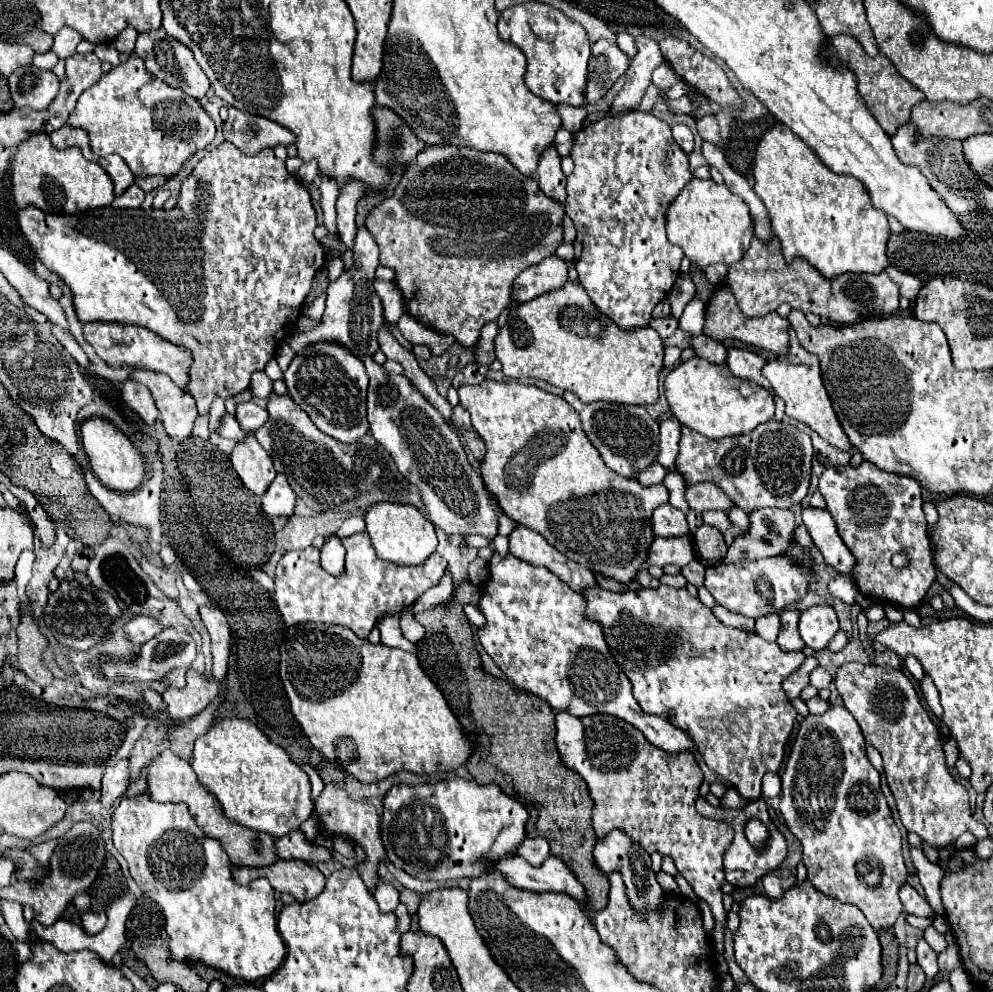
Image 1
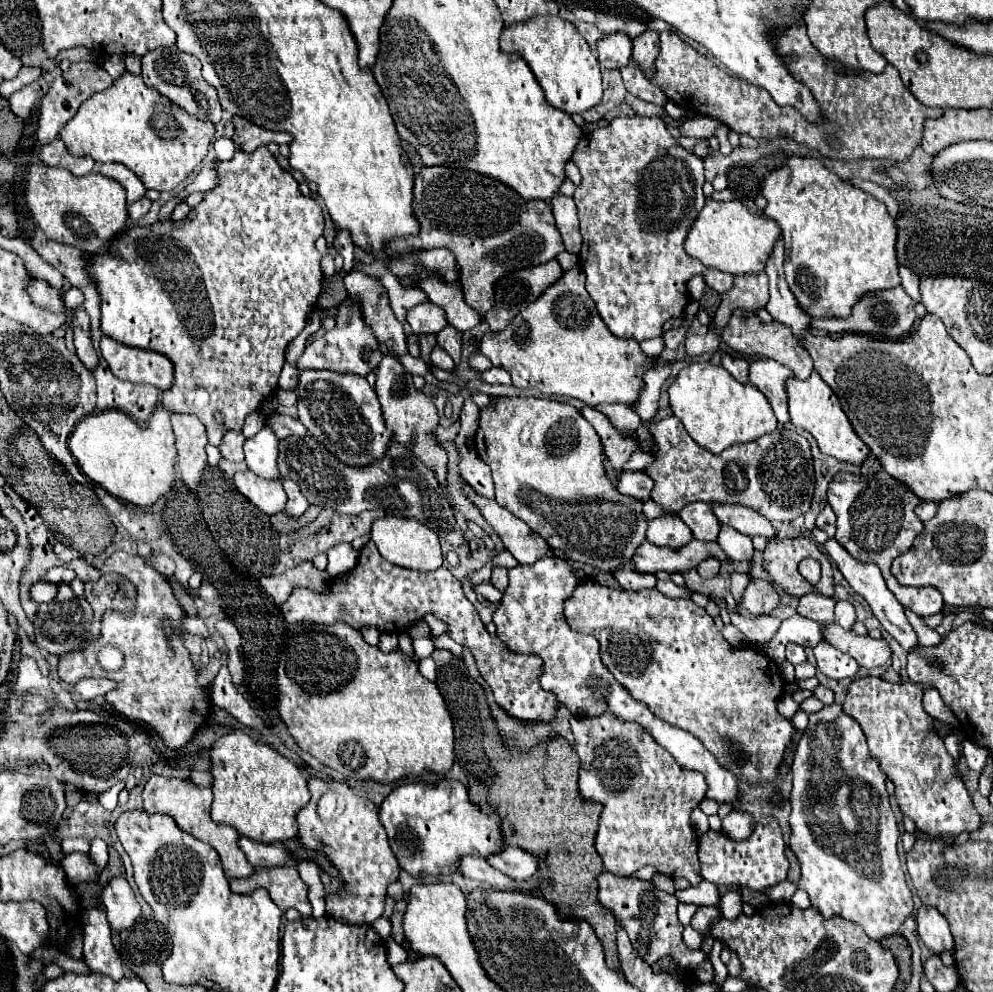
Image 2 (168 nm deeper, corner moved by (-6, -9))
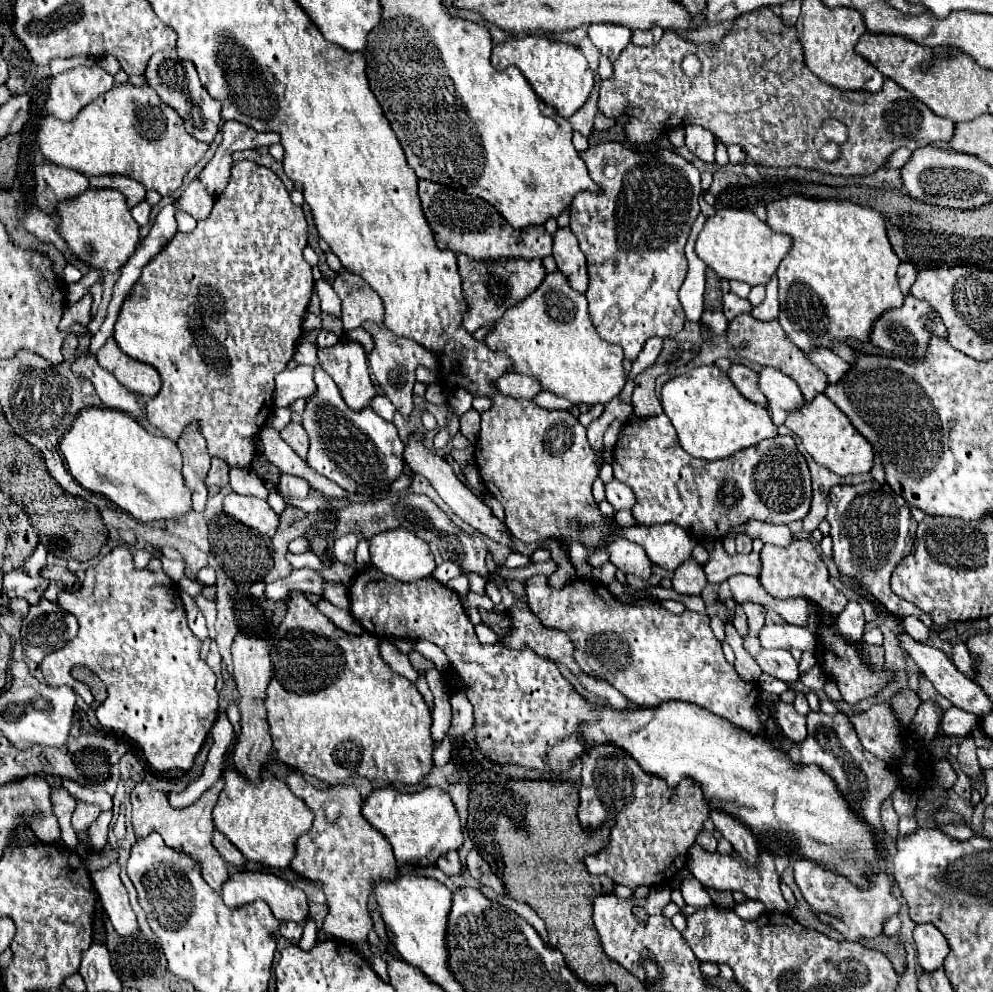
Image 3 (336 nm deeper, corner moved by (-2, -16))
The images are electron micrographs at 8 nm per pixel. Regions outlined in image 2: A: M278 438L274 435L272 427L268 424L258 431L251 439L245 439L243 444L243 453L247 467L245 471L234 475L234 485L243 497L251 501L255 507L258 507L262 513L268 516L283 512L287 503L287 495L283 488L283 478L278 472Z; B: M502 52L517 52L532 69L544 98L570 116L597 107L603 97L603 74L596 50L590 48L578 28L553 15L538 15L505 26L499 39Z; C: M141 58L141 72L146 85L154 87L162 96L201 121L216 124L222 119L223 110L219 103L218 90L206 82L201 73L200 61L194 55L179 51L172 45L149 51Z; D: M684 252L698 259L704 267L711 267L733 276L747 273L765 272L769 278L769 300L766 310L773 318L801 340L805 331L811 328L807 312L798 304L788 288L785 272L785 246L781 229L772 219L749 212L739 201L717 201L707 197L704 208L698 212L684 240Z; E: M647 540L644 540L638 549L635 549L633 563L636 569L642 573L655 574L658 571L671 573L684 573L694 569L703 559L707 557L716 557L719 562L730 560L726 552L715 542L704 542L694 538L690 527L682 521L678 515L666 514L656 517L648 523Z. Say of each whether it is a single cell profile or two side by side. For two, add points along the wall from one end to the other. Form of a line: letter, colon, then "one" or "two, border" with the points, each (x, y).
A: two, border (249, 467), (253, 472), (267, 479), (280, 478)
B: one
C: one
D: two, border (781, 236), (773, 244), (765, 260), (763, 271)
E: two, border (694, 538), (680, 547), (665, 547), (646, 540)

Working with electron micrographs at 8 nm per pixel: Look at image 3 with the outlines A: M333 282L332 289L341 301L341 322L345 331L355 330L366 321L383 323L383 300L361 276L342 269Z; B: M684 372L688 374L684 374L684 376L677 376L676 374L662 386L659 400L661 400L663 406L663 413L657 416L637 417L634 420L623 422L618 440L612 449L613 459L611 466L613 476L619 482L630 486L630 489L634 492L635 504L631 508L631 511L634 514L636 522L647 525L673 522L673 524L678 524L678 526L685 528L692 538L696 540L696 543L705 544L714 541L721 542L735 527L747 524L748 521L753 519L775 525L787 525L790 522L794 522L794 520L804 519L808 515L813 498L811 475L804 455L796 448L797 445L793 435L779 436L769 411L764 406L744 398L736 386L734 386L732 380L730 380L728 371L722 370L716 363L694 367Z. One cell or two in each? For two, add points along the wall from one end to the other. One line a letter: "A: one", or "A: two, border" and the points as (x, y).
A: one
B: two, border (663, 412), (674, 428), (679, 445), (698, 458), (725, 457), (762, 439), (777, 435)

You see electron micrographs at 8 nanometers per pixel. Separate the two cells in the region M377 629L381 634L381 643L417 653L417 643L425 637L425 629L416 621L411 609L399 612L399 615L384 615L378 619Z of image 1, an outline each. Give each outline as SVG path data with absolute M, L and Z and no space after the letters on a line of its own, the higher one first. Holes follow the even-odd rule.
M411 609L399 612L399 625L402 635L410 642L419 643L425 637L425 629L416 621Z
M384 615L378 619L377 629L381 634L381 643L390 647L401 648L410 653L417 653L417 643L407 640L400 630L399 615Z

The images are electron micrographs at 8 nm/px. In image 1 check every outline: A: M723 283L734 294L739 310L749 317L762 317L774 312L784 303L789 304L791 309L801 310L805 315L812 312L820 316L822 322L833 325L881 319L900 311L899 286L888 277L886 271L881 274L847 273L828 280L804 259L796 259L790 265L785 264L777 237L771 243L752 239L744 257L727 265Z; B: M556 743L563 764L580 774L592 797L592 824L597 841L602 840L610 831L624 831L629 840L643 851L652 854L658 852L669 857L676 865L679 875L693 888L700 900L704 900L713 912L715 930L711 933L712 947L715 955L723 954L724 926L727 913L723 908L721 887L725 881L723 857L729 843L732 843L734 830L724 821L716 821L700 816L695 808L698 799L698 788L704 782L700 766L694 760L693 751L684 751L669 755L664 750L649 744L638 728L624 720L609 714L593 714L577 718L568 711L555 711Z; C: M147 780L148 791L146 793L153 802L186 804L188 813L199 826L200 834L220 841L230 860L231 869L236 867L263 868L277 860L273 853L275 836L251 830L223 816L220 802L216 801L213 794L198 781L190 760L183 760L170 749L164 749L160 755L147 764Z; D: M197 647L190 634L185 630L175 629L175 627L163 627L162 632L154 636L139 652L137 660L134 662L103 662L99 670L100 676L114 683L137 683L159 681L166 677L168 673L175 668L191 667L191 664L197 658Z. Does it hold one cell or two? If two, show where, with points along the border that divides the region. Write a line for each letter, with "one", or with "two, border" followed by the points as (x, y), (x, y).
A: one
B: one
C: one
D: one

